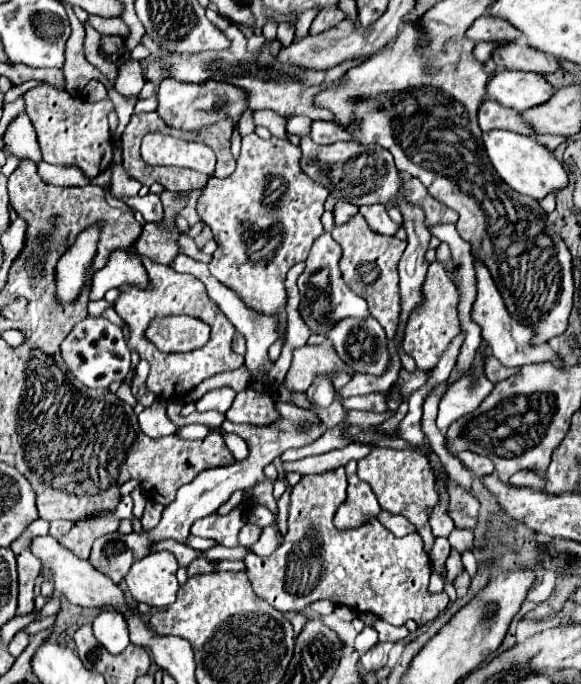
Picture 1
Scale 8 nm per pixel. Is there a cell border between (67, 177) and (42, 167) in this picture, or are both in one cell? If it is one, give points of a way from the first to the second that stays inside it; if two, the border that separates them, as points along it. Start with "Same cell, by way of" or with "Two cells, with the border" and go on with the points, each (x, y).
Same cell, by way of (54, 172)

